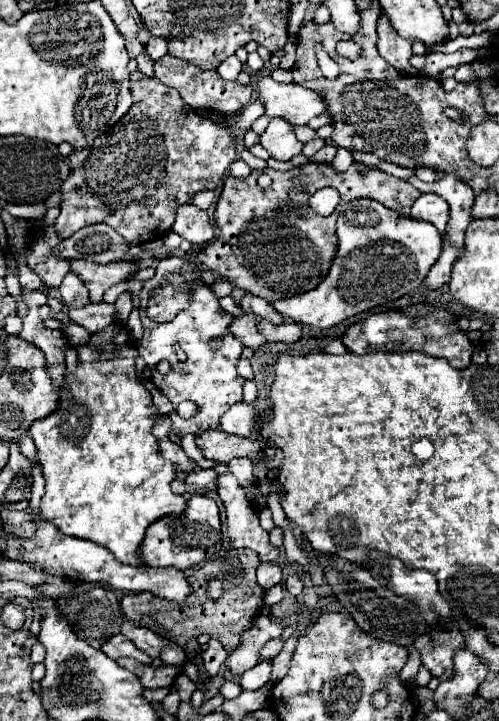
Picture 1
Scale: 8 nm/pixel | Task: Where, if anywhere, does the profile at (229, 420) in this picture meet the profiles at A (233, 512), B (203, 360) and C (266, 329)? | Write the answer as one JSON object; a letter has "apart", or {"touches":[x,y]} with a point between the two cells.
{"A":"apart","B":{"touches":[225,411]},"C":"apart"}

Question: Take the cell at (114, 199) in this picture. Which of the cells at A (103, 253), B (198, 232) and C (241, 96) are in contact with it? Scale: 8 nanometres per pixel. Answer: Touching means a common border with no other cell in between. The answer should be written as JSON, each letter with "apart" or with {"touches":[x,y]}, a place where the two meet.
{"A":{"touches":[106,224]},"B":{"touches":[175,212]},"C":{"touches":[176,90]}}

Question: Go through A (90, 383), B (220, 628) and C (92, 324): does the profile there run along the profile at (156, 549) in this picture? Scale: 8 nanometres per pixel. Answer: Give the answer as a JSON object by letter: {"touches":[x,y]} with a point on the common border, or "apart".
{"A":{"touches":[150,524]},"B":{"touches":[202,563]},"C":"apart"}

